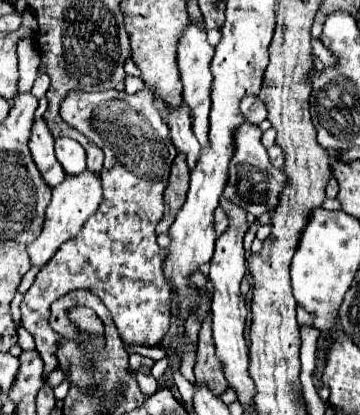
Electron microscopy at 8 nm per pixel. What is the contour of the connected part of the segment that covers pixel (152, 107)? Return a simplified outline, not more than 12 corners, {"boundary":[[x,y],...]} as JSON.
{"boundary":[[148,88],[74,90],[104,198],[38,272],[22,326],[58,368],[50,306],[88,290],[126,344],[168,332],[156,244],[178,150]]}

